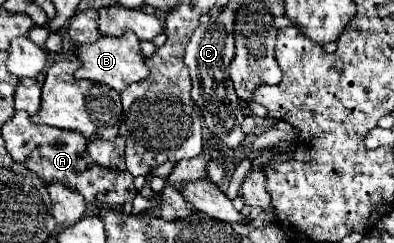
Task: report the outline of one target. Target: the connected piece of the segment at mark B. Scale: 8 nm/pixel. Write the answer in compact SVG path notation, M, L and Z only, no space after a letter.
M124 34L122 38L112 38L112 36L102 36L92 44L86 46L78 46L74 48L78 58L82 60L82 68L76 72L78 78L86 78L92 82L100 82L110 86L116 92L126 90L128 84L132 82L140 82L142 78L146 78L146 74L150 74L146 62L144 62L144 54L140 50L140 40L134 34Z

